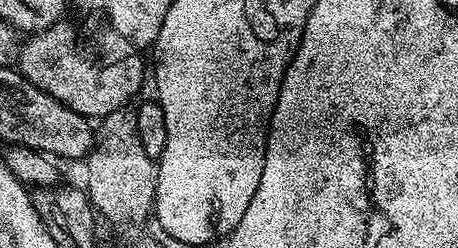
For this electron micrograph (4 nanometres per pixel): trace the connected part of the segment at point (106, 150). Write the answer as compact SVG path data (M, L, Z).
M128 106L119 108L114 110L114 114L103 117L99 124L94 150L86 157L86 165L88 164L86 193L92 207L116 228L132 228L135 224L144 224L150 220L154 212L158 164L148 157L146 149L142 146L135 111Z

